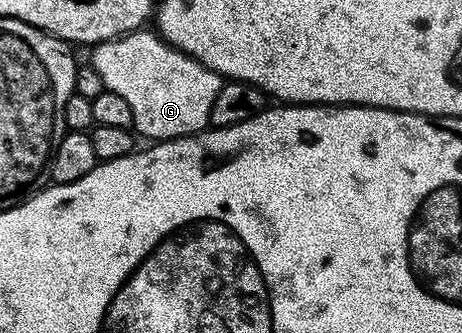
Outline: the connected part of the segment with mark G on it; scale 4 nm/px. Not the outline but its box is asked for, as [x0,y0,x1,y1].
[90,32,225,142]

